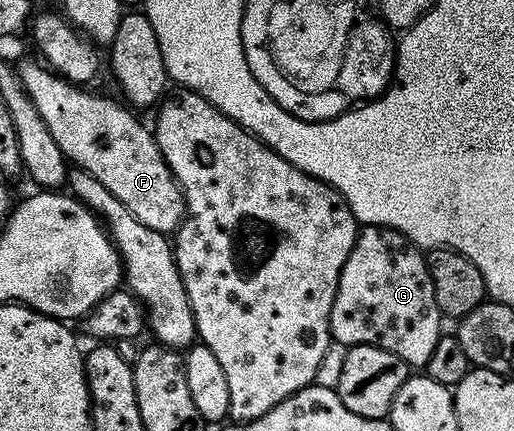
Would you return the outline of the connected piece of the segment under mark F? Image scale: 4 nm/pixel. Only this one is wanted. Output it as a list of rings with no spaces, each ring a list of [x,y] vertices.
[[[34,59],[17,64],[18,79],[64,157],[77,170],[96,177],[108,193],[116,196],[134,214],[140,225],[163,233],[177,232],[186,218],[186,202],[154,140],[153,130],[147,124],[145,127],[134,116],[137,114],[117,98],[97,95],[90,91],[94,89],[72,83]]]

